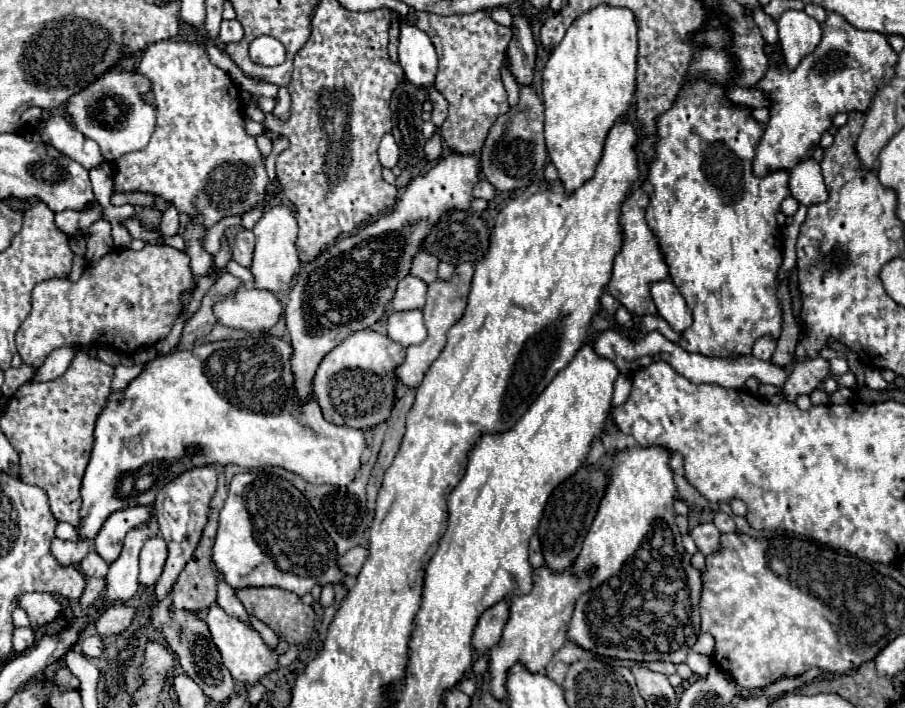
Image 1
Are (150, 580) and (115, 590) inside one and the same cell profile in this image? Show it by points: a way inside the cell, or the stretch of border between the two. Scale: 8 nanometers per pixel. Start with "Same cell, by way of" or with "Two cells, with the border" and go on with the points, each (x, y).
Two cells, with the border (142, 588), (142, 585), (139, 581), (139, 555), (141, 549), (143, 548), (143, 545), (150, 538), (154, 538), (154, 536), (159, 535)

